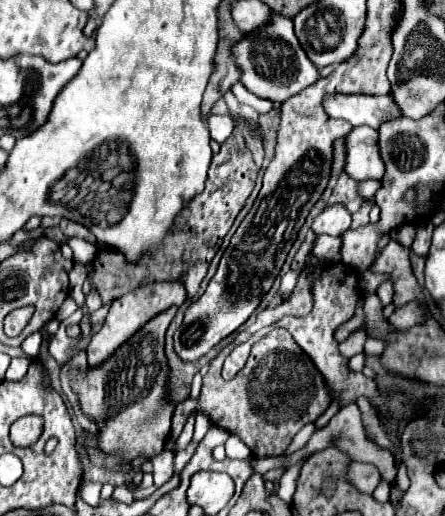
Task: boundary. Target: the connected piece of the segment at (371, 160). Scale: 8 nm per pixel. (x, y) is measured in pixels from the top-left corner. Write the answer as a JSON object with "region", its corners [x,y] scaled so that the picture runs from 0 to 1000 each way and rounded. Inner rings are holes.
{"region":[[[793,248],[789,260],[775,264],[775,333],[816,353],[816,349],[856,349],[861,345],[861,310],[852,306],[852,283],[843,283],[847,252]]]}

